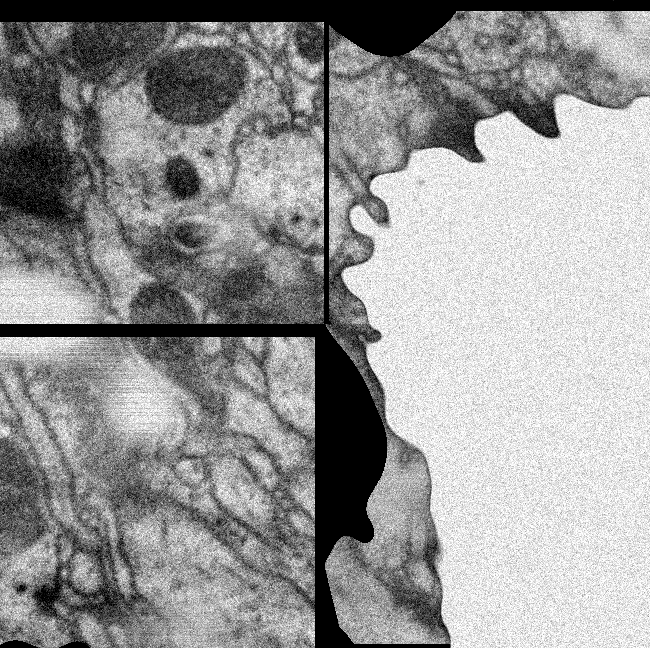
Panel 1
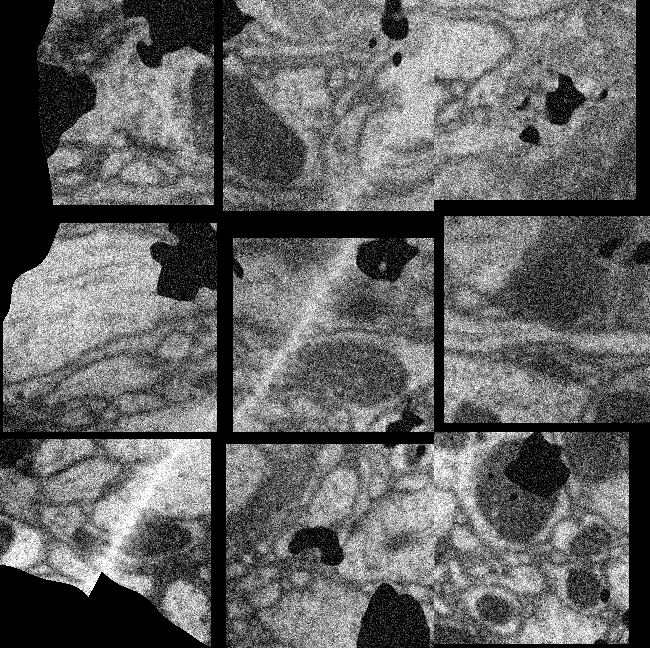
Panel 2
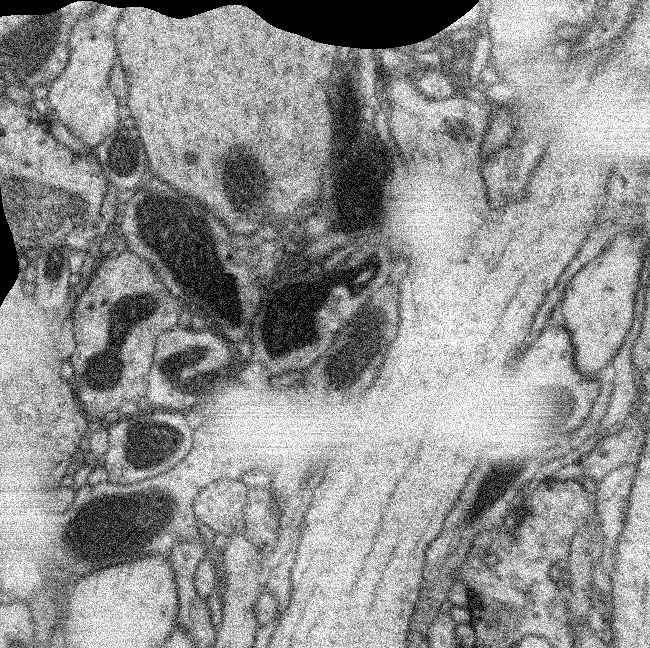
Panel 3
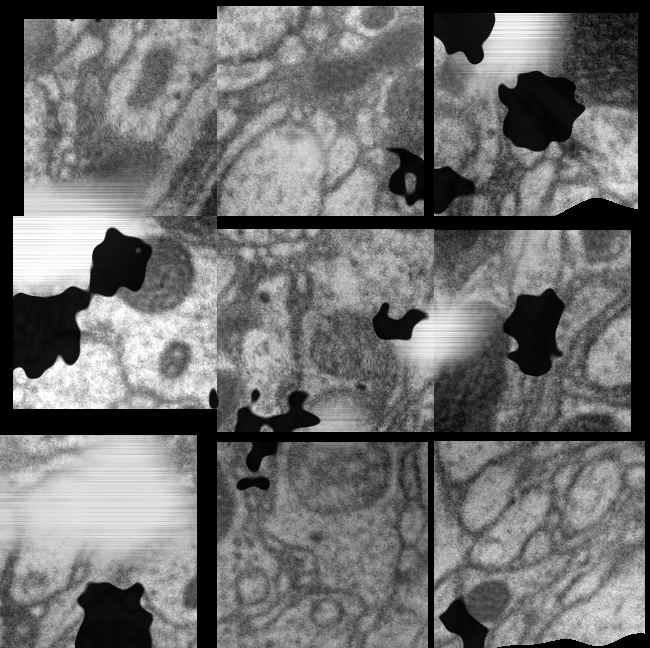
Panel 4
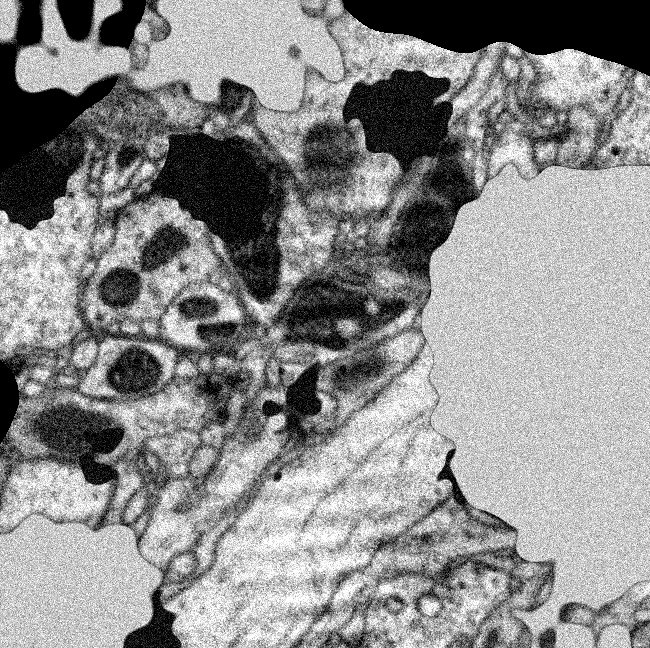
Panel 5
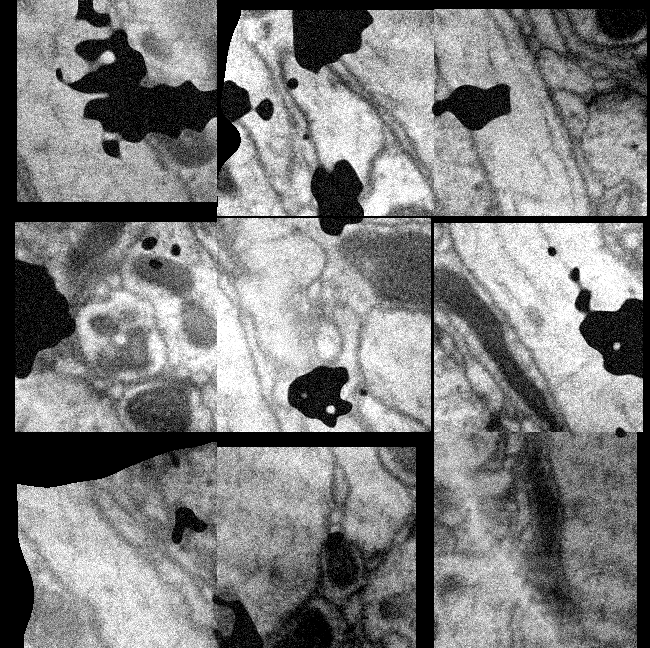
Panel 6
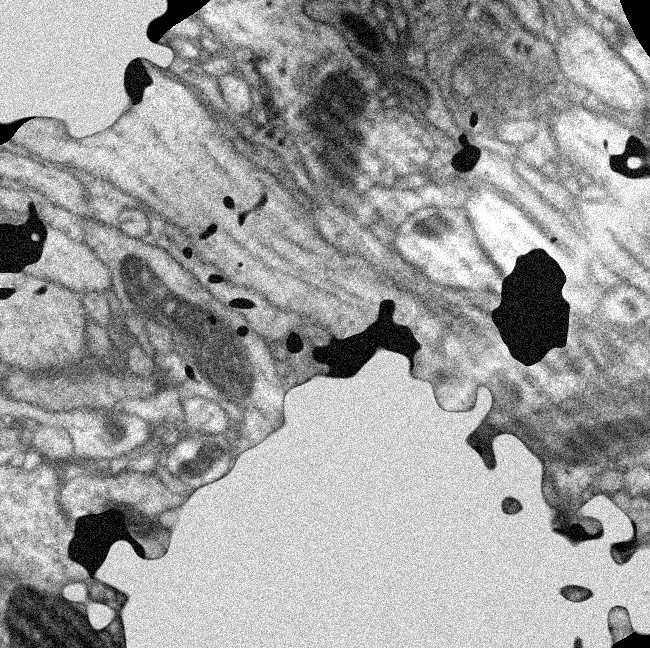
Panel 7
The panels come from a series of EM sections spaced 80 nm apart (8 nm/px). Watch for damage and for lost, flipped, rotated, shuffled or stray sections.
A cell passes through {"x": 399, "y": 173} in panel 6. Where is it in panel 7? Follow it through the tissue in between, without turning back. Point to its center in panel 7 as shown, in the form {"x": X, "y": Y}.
{"x": 437, "y": 241}

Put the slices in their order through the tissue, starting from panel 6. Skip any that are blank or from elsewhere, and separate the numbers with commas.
6, 3, 5, 7, 2, 1, 4

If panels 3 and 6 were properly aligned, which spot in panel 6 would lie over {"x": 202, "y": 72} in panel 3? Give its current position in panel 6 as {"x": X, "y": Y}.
{"x": 252, "y": 488}

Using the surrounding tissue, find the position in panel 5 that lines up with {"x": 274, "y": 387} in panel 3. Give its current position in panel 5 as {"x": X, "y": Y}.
{"x": 272, "y": 369}

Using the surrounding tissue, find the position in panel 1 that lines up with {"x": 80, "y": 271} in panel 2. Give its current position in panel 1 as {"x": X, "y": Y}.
{"x": 179, "y": 592}

